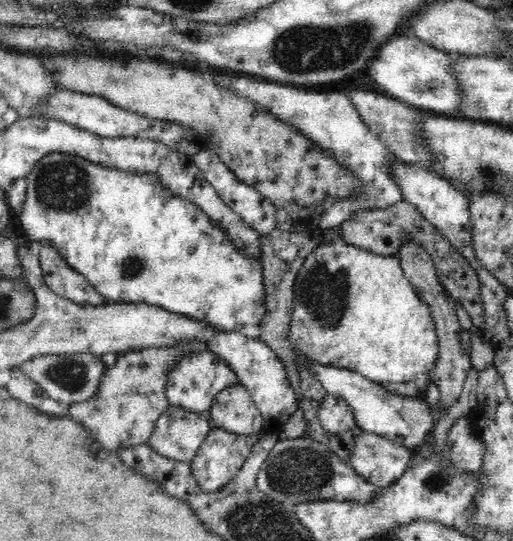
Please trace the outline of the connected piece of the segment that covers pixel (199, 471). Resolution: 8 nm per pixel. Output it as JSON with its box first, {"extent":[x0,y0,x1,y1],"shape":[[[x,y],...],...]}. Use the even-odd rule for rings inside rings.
{"extent":[190,427,261,494],"shape":[[[213,427],[211,432],[209,432],[209,436],[207,436],[207,440],[203,442],[197,452],[197,456],[190,464],[193,477],[195,477],[205,494],[218,493],[221,488],[231,484],[231,480],[240,474],[241,468],[246,463],[245,460],[249,458],[259,436],[261,436],[261,433],[237,435],[228,430]]]}

